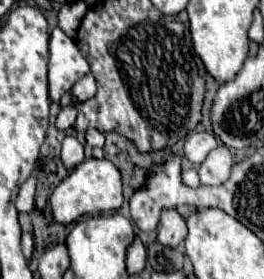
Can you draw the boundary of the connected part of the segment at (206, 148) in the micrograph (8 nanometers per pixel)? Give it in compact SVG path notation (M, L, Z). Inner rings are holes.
M192 133L188 139L186 139L186 145L184 145L184 155L194 163L194 165L200 165L202 159L206 159L206 155L218 147L218 139L214 137L214 133Z

